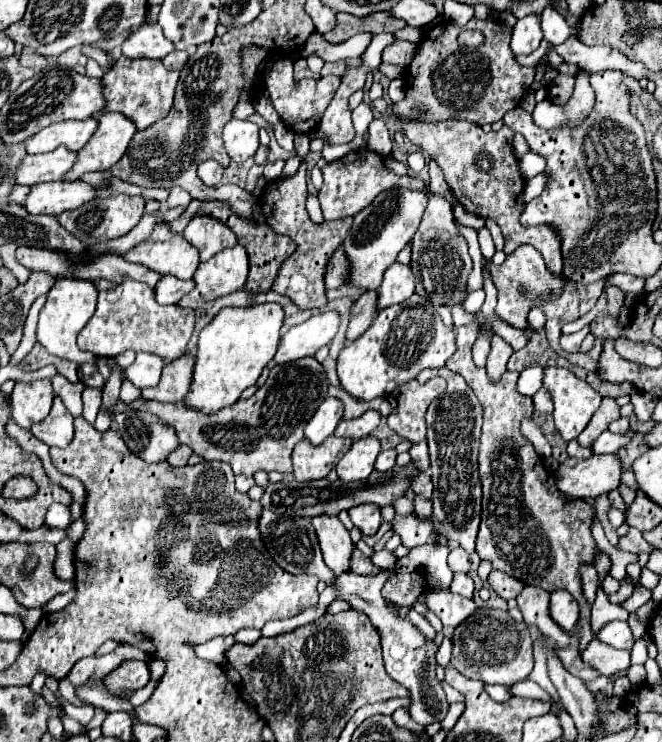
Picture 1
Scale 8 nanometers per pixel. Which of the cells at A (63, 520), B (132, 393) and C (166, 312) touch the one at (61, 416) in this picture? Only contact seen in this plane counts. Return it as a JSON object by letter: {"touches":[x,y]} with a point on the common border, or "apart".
{"A":"apart","B":"apart","C":"apart"}

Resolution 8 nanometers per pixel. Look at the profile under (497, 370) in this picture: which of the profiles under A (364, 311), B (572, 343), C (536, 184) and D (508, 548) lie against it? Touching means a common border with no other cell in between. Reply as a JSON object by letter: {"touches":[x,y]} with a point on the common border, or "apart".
{"A":"apart","B":"apart","C":"apart","D":{"touches":[491,378]}}

